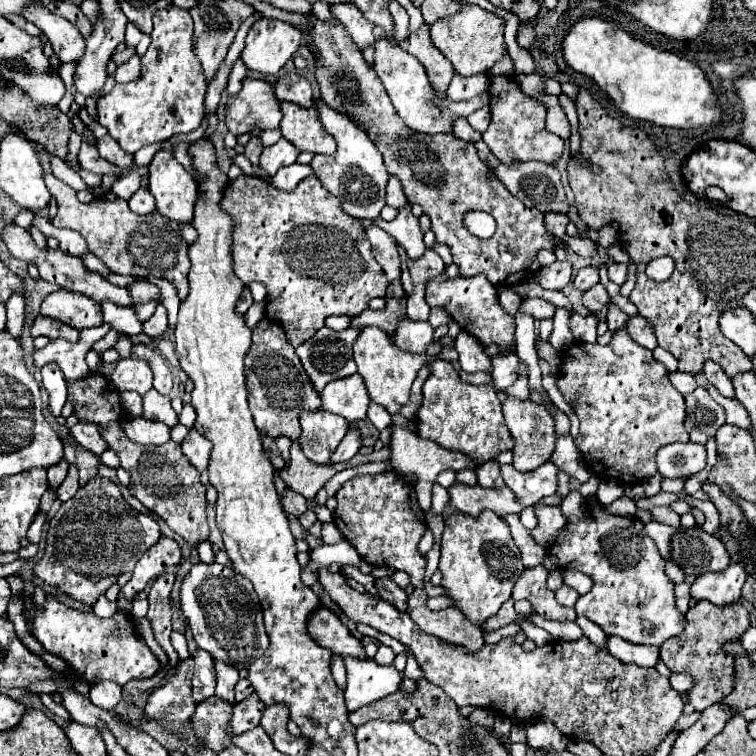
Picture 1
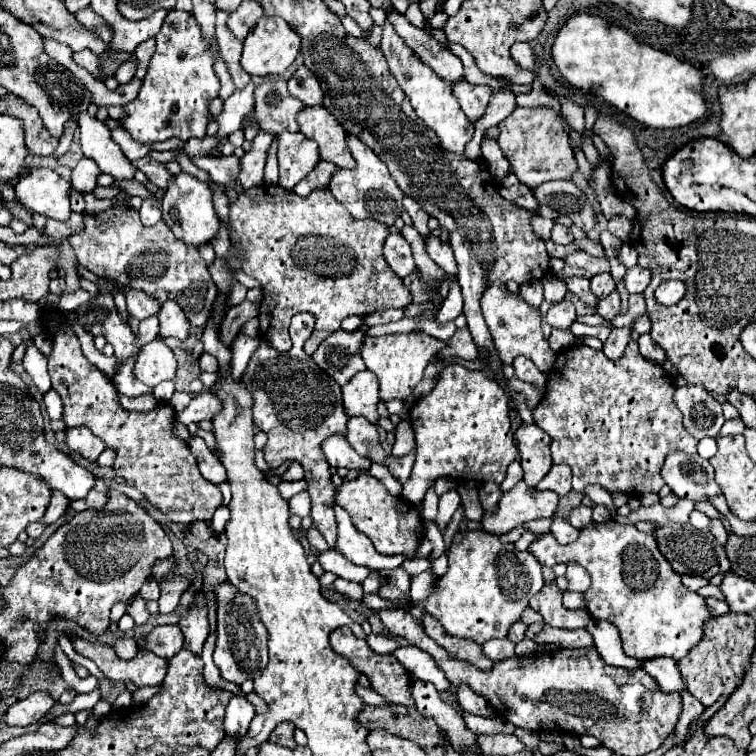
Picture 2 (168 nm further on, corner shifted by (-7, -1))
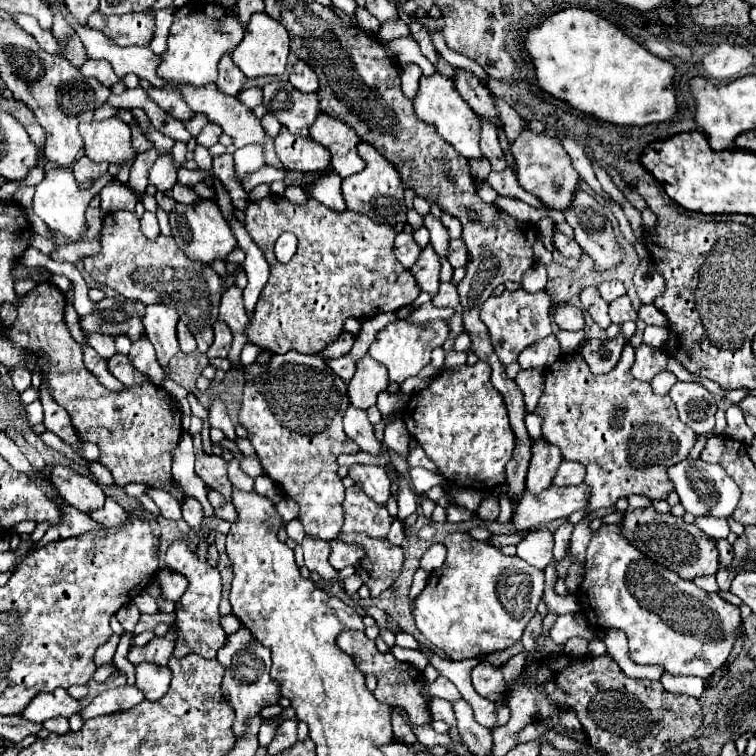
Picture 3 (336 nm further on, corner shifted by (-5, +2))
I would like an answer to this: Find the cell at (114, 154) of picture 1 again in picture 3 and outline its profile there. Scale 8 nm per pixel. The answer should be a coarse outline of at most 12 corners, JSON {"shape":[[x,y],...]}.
{"shape":[[175,184],[173,198],[181,204],[197,204],[199,196],[189,186]]}

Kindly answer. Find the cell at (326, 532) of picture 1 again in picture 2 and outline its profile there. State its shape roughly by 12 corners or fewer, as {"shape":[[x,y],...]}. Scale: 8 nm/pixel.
{"shape":[[259,339],[243,373],[265,461],[305,469],[311,517],[337,547],[319,445],[345,433],[341,387],[299,347]]}

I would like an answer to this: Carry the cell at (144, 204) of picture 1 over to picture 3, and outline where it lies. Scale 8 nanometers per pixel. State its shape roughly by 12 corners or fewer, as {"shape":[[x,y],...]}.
{"shape":[[145,212],[141,230],[149,240],[161,234],[157,216]]}

